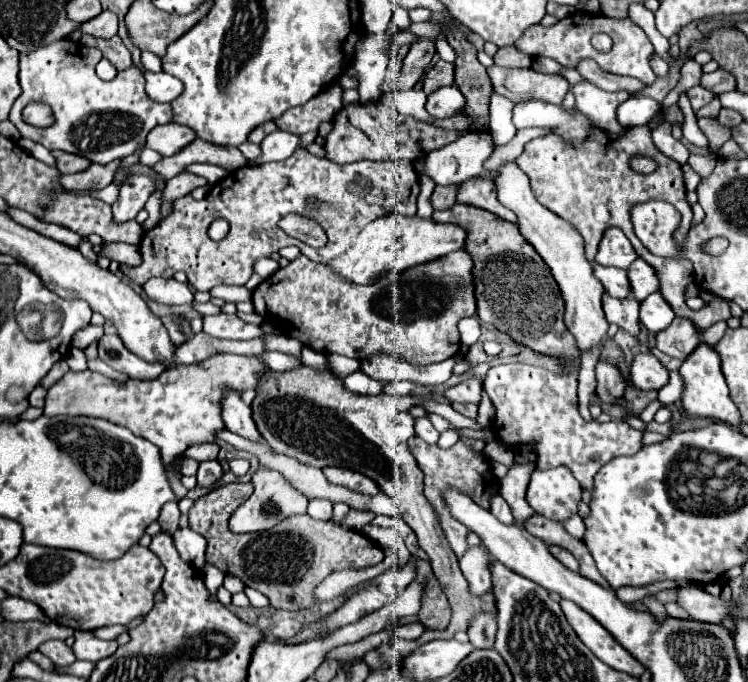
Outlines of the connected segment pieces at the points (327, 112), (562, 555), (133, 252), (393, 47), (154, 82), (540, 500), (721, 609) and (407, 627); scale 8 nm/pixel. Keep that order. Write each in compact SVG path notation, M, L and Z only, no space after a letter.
M332 84L314 96L308 104L286 110L280 118L276 118L276 126L284 132L304 134L318 130L320 122L332 120L334 114L342 108L342 86Z
M550 546L550 552L552 552L566 568L570 568L572 572L578 572L578 562L576 562L576 558L574 558L568 550L564 550L564 548L560 548L560 546Z
M122 242L107 244L98 255L106 255L111 260L116 260L119 263L125 263L129 266L138 266L142 262L139 247Z
M398 32L398 34L394 36L394 40L392 40L392 44L390 44L390 50L388 50L390 60L396 58L398 46L402 46L402 44L412 44L412 42L414 42L414 34L410 34L410 32Z
M144 72L146 92L156 102L172 102L184 92L184 84L166 72Z
M568 468L534 470L528 492L528 504L536 514L542 514L554 522L564 522L576 514L580 502L580 484Z
M684 586L684 588L676 588L678 594L678 604L694 618L700 622L710 622L710 624L718 624L724 618L730 616L730 606L732 602L722 602L720 598L708 594L706 590L698 588L698 586Z
M398 624L394 628L394 636L400 640L416 640L424 632L422 624Z

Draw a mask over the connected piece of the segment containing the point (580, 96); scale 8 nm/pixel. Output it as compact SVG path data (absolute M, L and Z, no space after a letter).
M588 80L574 84L570 90L574 92L576 108L580 112L590 116L592 120L598 120L598 124L602 124L602 128L608 132L614 132L614 134L624 132L622 126L614 124L614 110L618 108L618 104L628 100L632 92L624 92L624 90L606 92Z

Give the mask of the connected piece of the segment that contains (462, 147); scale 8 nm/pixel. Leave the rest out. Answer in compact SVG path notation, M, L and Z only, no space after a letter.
M468 132L456 142L428 152L422 172L440 186L462 184L484 170L482 164L492 154L492 150L494 142L490 134Z

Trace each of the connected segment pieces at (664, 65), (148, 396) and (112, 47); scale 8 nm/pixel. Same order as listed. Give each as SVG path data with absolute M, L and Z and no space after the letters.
M658 54L650 56L650 66L656 76L666 76L666 72L668 72L668 62L664 58L660 58Z
M216 354L192 366L170 368L154 380L116 382L92 370L70 370L52 388L48 388L44 414L104 418L108 422L128 428L144 440L150 440L154 446L160 448L172 492L178 498L184 498L188 490L182 486L180 474L172 472L172 462L180 458L184 450L192 444L216 442L216 432L224 430L222 410L216 410L216 400L222 400L222 392L226 390L256 390L258 372L266 370L268 368L256 356L238 354Z
M86 36L82 38L82 44L86 46L96 46L104 52L104 58L110 60L118 70L126 70L128 66L132 66L132 58L130 58L130 52L128 48L124 46L124 42L114 36L110 40L102 40L102 38L92 38L92 36Z

